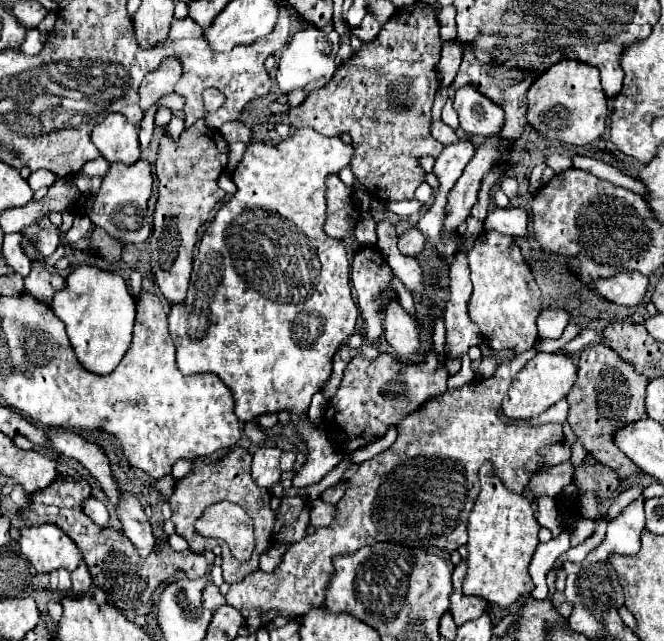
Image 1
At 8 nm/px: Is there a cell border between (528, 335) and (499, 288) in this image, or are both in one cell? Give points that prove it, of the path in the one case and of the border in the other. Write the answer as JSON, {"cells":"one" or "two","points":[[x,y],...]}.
{"cells":"one","points":[[513,291]]}

